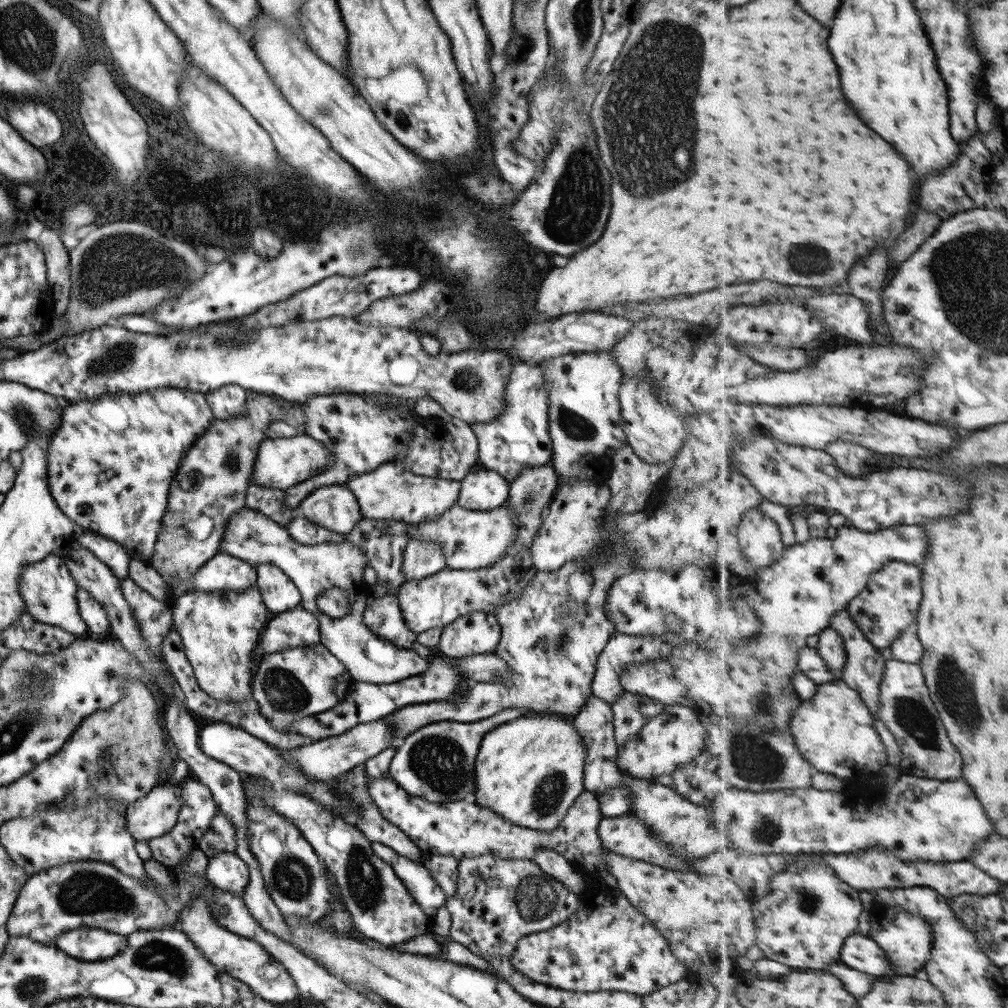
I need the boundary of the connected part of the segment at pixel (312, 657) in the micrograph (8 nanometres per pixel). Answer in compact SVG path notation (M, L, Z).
M321 642L266 654L251 680L251 696L270 725L286 734L296 731L296 721L326 712L340 703L354 682L350 672Z

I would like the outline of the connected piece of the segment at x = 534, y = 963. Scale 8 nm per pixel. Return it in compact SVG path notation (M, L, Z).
M614 894L580 900L577 912L568 920L549 931L524 936L509 957L512 966L531 980L574 992L624 991L647 995L691 976L648 918L624 896Z

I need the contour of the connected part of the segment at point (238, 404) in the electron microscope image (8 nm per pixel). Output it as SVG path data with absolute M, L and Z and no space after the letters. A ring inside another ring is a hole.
M230 384L205 393L206 401L210 405L212 416L220 422L244 415L244 404L248 392L236 384Z

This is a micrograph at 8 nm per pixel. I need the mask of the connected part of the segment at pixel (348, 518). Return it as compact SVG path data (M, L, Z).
M344 485L316 488L300 501L295 513L330 531L349 534L362 519L356 496Z

